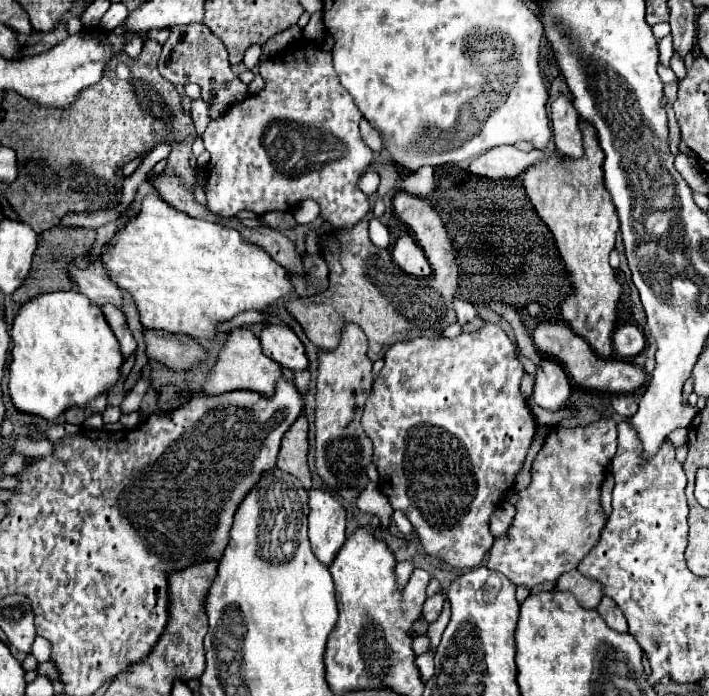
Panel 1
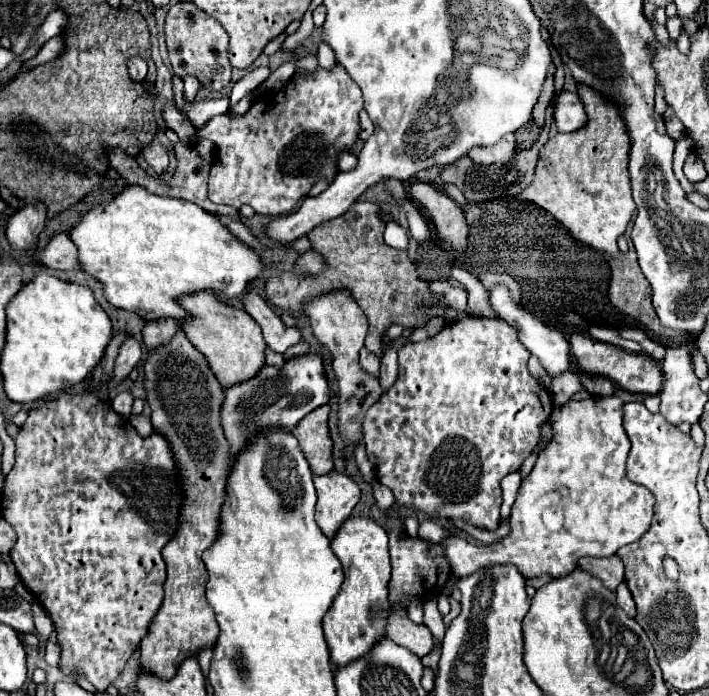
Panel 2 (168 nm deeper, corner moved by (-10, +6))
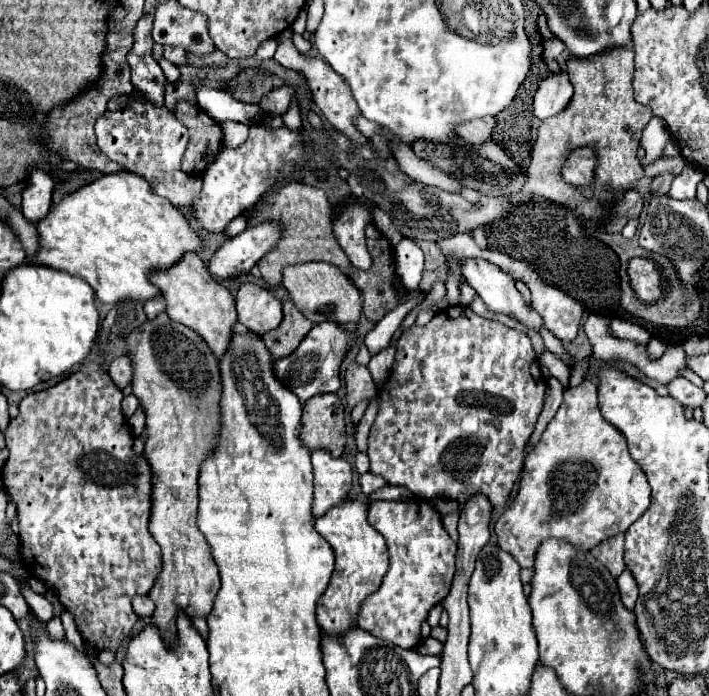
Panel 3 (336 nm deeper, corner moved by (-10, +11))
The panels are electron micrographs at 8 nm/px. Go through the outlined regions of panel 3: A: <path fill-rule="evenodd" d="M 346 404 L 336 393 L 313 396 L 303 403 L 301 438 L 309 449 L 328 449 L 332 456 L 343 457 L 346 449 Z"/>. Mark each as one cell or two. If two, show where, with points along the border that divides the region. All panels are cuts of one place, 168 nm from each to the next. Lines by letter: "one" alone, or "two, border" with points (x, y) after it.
A: one

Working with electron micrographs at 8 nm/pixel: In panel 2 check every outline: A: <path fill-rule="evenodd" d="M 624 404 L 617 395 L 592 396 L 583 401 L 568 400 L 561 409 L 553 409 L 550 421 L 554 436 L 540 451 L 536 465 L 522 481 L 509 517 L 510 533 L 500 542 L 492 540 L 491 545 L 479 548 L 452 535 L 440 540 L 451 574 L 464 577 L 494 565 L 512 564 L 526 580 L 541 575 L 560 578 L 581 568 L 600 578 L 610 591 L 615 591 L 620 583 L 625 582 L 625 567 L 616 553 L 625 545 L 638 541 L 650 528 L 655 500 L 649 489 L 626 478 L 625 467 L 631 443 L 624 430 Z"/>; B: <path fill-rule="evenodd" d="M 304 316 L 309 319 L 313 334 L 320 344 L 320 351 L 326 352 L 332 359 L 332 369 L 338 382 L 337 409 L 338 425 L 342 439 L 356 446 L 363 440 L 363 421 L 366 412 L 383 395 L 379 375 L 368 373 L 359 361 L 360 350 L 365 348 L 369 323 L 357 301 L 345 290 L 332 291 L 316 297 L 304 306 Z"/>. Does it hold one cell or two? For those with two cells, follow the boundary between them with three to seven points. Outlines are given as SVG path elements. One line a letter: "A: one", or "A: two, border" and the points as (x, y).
A: two, border (615, 554), (605, 557), (583, 556), (577, 562), (577, 567)
B: one

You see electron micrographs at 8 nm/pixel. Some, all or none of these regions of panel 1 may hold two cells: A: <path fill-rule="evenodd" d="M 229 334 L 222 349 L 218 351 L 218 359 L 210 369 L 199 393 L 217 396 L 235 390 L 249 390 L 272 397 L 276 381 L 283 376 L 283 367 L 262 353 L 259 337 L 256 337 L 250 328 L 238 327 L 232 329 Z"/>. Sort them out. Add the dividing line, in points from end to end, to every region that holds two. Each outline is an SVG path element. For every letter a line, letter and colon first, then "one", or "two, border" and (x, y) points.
A: one

